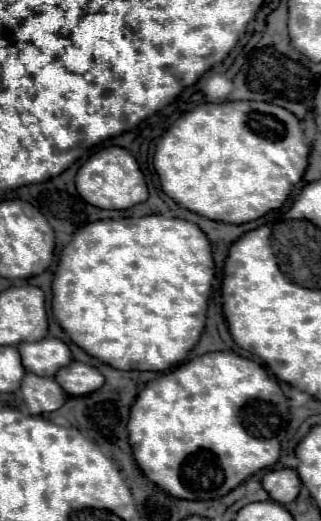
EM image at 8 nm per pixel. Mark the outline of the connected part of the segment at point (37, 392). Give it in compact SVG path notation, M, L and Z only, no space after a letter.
M25 373L21 381L21 393L31 415L57 411L67 397L55 379L45 379L33 373Z

